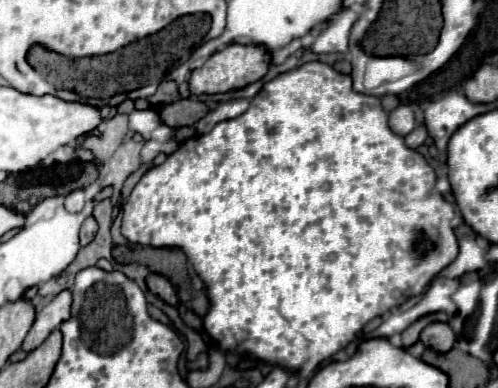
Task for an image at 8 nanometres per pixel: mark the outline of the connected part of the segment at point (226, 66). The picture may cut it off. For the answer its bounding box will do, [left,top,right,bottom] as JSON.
[190,44,272,94]

